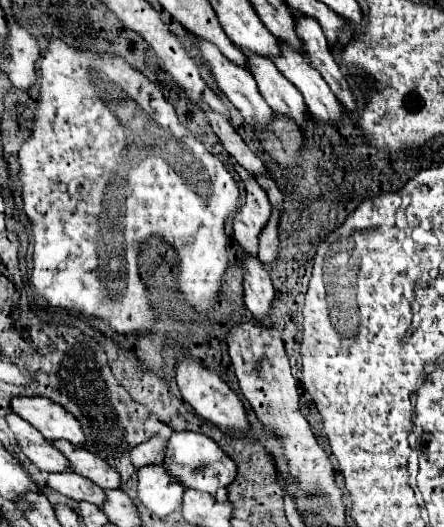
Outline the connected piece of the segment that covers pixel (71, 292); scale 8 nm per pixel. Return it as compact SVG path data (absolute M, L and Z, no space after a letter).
M51 41L49 51L45 53L41 61L41 105L35 113L35 127L31 139L21 147L19 151L19 163L21 163L21 191L22 201L25 201L25 213L33 221L33 233L35 233L35 255L33 255L33 285L35 291L47 299L47 305L51 309L73 309L81 311L85 315L97 315L111 323L111 327L119 335L139 335L141 331L153 329L153 305L151 305L151 293L145 289L139 271L137 271L137 251L139 243L147 239L147 235L163 235L165 241L173 243L179 255L179 289L185 293L185 299L191 303L191 307L197 309L197 315L205 315L207 309L213 305L213 299L223 283L223 273L227 269L227 239L223 231L223 223L227 215L237 209L239 189L225 165L211 155L203 143L199 143L177 119L177 113L173 105L163 97L161 89L147 81L137 69L127 65L125 59L117 55L97 55L79 51L73 47L67 47L61 41Z

